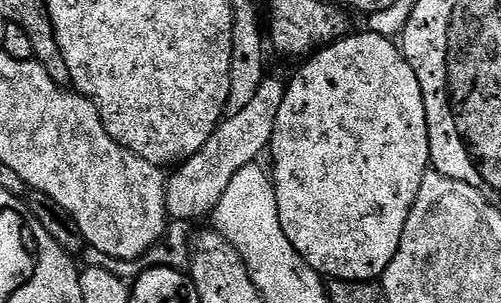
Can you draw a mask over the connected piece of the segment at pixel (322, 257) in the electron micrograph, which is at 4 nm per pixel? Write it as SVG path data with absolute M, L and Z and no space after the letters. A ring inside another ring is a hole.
M369 31L355 33L311 54L301 64L305 65L297 71L296 78L287 82L288 90L282 99L282 108L278 111L278 123L274 123L274 135L270 146L270 158L272 157L270 176L272 186L276 188L278 219L282 223L282 231L286 231L286 239L290 239L294 251L302 255L304 265L313 274L338 281L376 281L383 278L386 267L390 267L398 251L398 243L402 243L402 231L406 227L406 219L414 207L414 199L418 195L418 187L422 187L422 179L430 172L432 156L426 107L418 75L414 75L410 63L395 40Z

